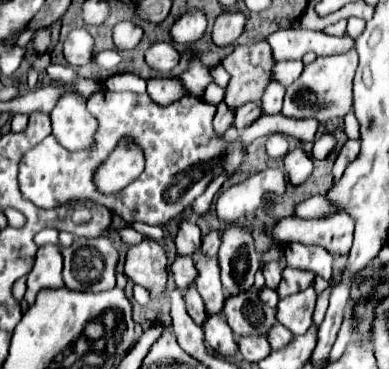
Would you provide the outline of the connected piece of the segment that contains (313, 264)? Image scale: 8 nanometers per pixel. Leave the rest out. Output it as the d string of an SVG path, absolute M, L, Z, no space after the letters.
M289 243L285 251L289 267L305 269L315 275L321 275L323 279L331 279L331 265L333 257L327 249L319 245L303 245L303 243Z

